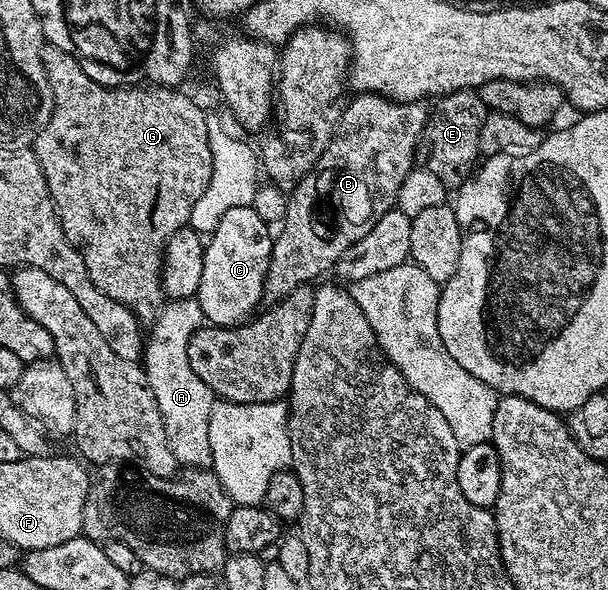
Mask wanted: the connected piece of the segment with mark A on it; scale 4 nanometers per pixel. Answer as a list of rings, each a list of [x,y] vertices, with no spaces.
[[[196,297],[189,299],[177,299],[166,301],[149,328],[145,342],[143,355],[143,369],[146,374],[147,384],[153,390],[154,401],[157,402],[158,410],[161,411],[162,422],[165,423],[165,434],[169,438],[174,457],[182,467],[203,470],[210,467],[212,462],[212,450],[209,443],[209,416],[216,402],[214,393],[209,386],[202,382],[189,364],[188,344],[189,338],[204,325],[203,311]]]

